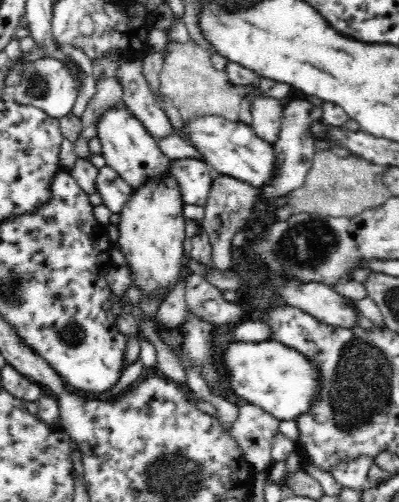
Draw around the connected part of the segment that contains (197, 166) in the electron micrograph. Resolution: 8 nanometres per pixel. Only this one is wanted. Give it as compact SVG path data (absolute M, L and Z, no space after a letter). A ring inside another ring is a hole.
M188 157L172 161L170 172L175 177L179 196L184 204L204 206L214 179L210 166L201 159Z

